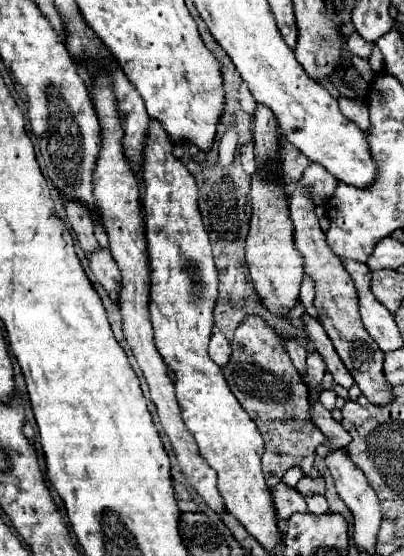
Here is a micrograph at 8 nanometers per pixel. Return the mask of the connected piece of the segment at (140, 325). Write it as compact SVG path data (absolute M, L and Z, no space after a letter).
M98 69L98 75L94 77L94 105L98 113L98 121L102 127L102 147L100 157L96 163L96 181L94 181L94 197L98 203L98 209L104 217L104 229L110 239L110 253L114 261L118 263L122 271L122 291L120 291L120 313L122 313L122 327L126 341L148 381L152 401L158 409L158 417L162 423L164 433L170 437L170 443L174 447L178 465L190 485L198 491L198 495L210 505L212 511L222 515L224 501L216 489L216 471L212 471L204 457L198 451L198 445L192 437L192 433L186 429L182 421L182 413L174 395L174 383L168 377L168 367L164 365L164 359L160 357L158 349L154 347L152 337L152 325L150 325L150 311L148 311L148 295L150 295L150 265L148 265L148 249L146 249L146 235L144 235L144 217L140 207L140 183L136 181L134 173L130 173L124 149L122 149L122 125L116 113L116 101L114 93L110 89L110 75Z

